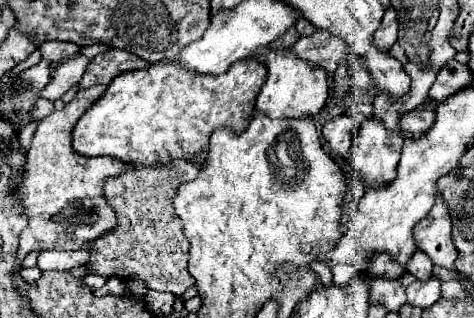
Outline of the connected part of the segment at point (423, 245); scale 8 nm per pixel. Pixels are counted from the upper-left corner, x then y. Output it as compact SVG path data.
M434 203L428 219L418 221L414 227L414 241L416 245L434 261L434 265L454 269L454 261L458 251L450 239L452 231L452 217L448 213L446 203Z

